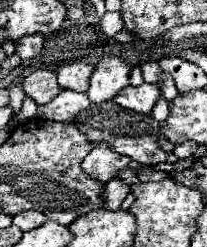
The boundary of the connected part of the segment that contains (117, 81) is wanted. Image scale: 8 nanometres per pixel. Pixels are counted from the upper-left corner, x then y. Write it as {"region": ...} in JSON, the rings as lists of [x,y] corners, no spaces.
{"region":[[[105,56],[91,74],[91,88],[87,90],[89,100],[97,106],[113,102],[113,98],[129,86],[129,72],[131,66],[125,60],[117,56]]]}

